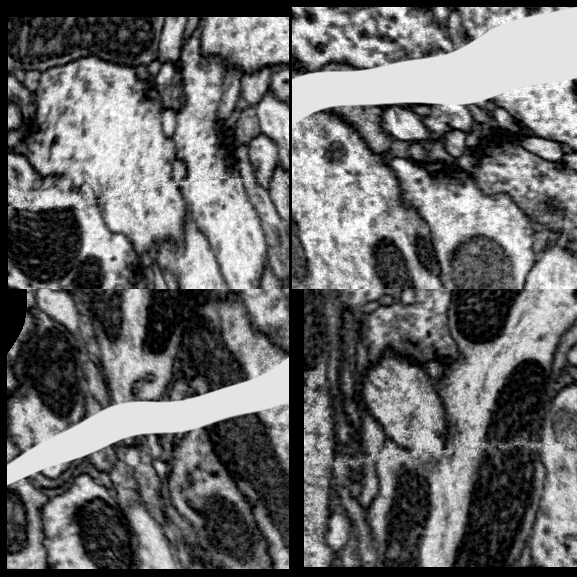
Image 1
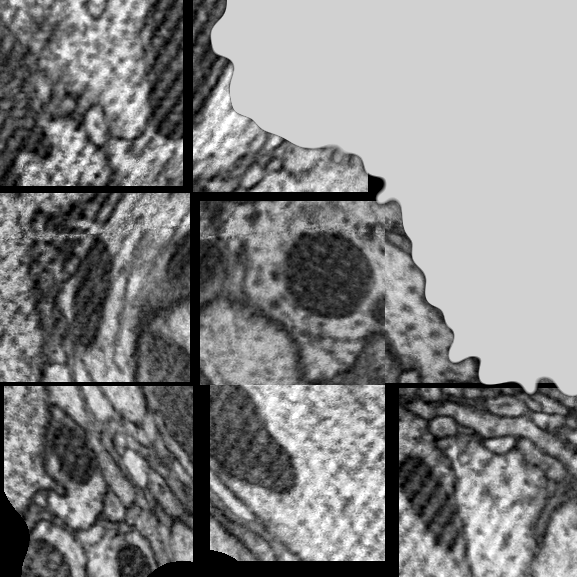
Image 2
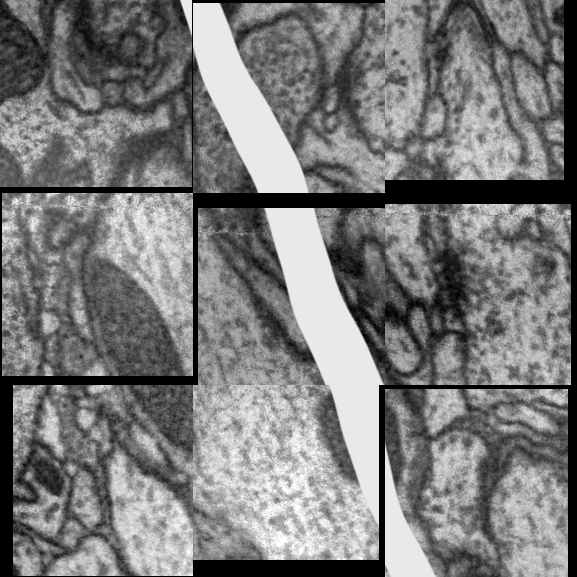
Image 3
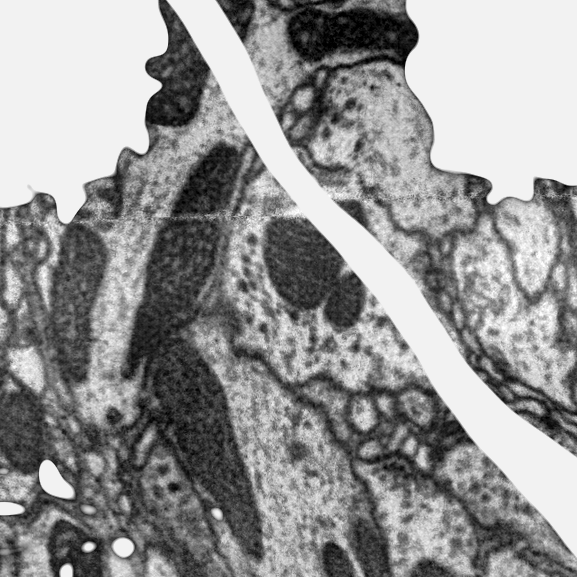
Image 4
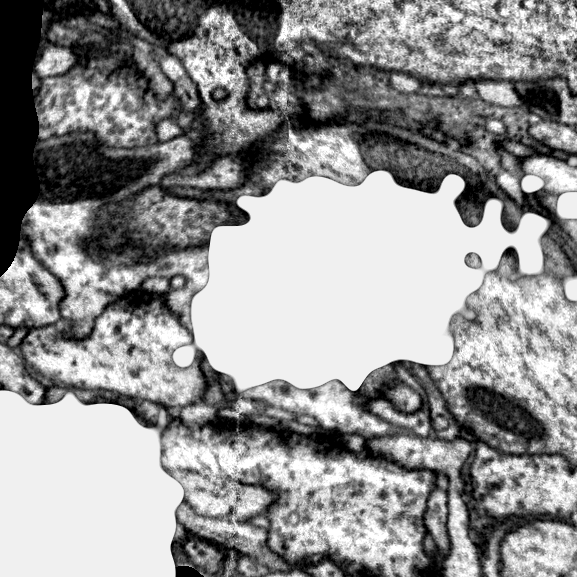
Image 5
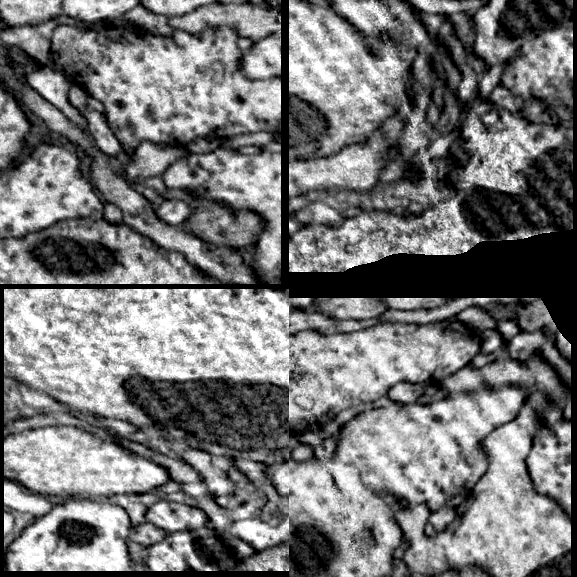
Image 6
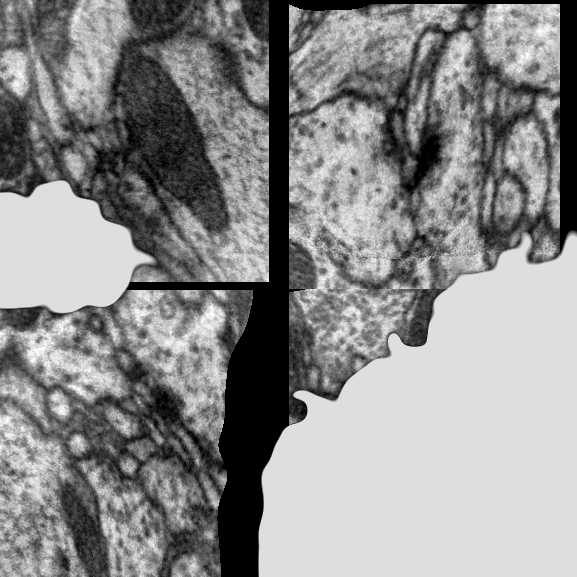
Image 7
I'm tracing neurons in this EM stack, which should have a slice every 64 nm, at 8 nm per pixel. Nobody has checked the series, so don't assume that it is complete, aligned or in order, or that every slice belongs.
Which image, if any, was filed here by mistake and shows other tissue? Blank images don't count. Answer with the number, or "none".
none

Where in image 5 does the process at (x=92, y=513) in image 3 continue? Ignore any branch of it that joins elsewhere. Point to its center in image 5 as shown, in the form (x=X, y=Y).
(x=561, y=138)

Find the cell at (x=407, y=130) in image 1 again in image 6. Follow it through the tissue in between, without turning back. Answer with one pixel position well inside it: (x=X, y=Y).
(x=171, y=212)

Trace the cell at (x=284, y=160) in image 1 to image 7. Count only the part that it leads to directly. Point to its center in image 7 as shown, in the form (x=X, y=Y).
(x=525, y=153)

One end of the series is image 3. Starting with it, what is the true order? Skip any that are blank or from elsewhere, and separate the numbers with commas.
3, 5, 6, 2, 7, 4, 1

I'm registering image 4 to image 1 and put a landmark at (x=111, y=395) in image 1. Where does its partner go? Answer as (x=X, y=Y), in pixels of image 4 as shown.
(x=77, y=443)

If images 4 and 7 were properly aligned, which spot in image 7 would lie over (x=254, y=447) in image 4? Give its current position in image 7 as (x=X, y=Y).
(x=228, y=161)

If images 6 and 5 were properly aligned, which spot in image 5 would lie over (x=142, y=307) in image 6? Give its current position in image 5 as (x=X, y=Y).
(x=486, y=344)

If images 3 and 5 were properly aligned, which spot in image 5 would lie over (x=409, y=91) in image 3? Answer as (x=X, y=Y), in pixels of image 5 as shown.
(x=147, y=379)

